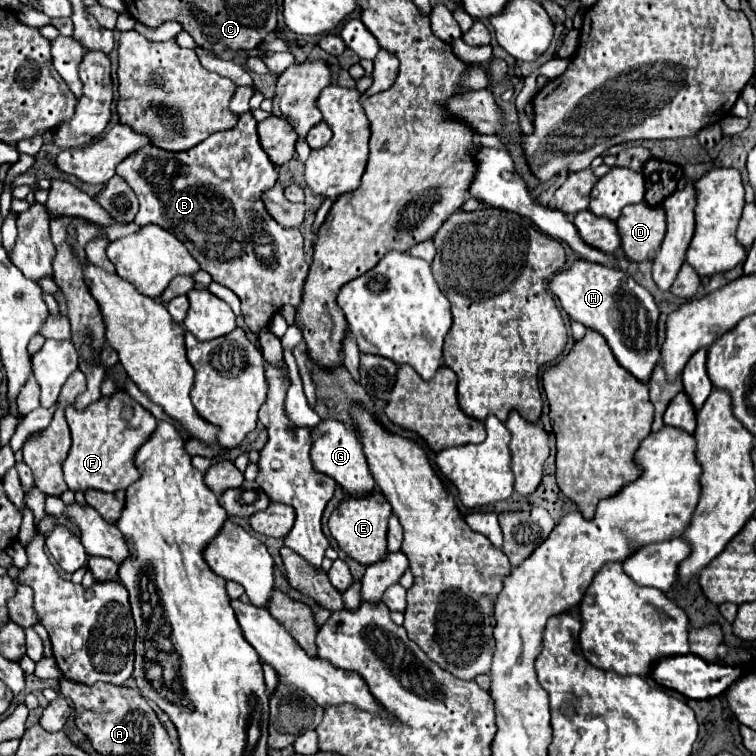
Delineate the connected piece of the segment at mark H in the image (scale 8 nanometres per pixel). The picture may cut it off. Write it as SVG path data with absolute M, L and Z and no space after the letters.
M580 259L568 271L554 275L550 281L550 291L560 299L562 309L572 321L600 333L612 349L616 361L638 381L648 383L648 377L660 359L660 345L656 339L660 311L654 297L642 285L620 269Z

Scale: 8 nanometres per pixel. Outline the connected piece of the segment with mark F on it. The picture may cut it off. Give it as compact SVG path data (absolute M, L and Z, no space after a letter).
M118 391L112 397L102 397L100 401L90 403L84 411L68 407L66 421L72 431L72 447L62 467L64 481L70 491L98 489L104 493L114 493L128 489L128 485L138 481L134 453L142 443L150 439L158 423L150 411L136 403L126 391Z

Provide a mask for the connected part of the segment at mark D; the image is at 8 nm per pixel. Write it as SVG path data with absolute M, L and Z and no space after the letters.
M636 203L628 205L622 209L622 215L616 221L618 235L620 235L620 247L624 249L624 255L630 261L646 261L650 259L656 249L660 247L664 233L666 233L666 215L662 207L648 207L646 203Z

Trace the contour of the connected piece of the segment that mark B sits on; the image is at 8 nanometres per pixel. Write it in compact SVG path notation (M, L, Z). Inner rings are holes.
M252 111L244 113L244 117L239 118L238 125L230 131L214 133L194 149L182 153L170 153L154 145L144 145L144 149L138 149L136 153L132 153L132 157L126 157L116 167L116 173L124 181L128 181L128 185L138 195L140 211L134 221L138 225L158 225L180 239L192 253L192 257L200 263L200 269L210 273L212 281L232 289L240 297L242 317L246 321L246 327L254 335L260 335L268 327L282 305L300 305L302 285L308 275L308 263L302 251L302 233L298 228L280 227L262 205L260 195L264 193L264 189L270 189L276 183L278 171L260 147L257 121L252 117ZM204 219L212 219L214 223L224 227L208 231L208 227L204 227Z

